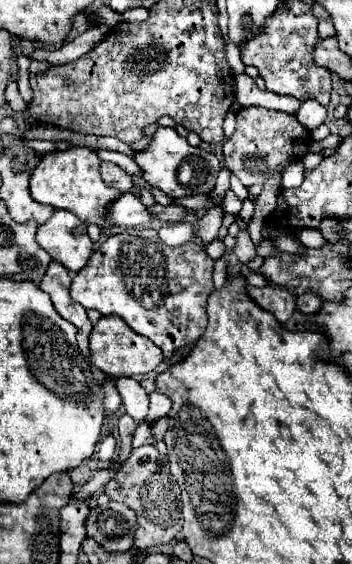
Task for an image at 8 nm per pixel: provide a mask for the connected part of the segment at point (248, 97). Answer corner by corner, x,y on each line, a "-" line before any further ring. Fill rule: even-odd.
247,74
235,76
235,98
241,102
241,106
263,106
263,108
277,110
277,112
287,110
291,114
295,114
301,104
293,96
279,96
267,90
259,90
255,80

